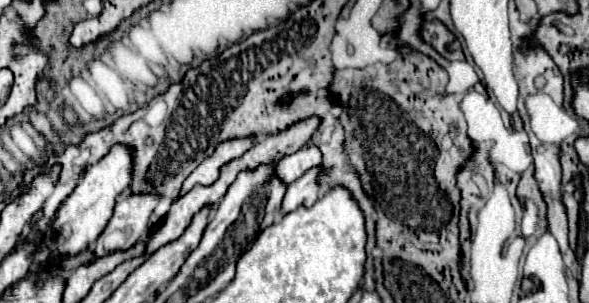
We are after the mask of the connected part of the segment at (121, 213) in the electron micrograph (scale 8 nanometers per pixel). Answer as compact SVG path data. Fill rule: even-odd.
M151 192L123 194L117 200L113 218L95 242L95 258L99 254L111 254L111 250L127 250L127 246L143 238L153 224L153 210L159 200L161 194Z

